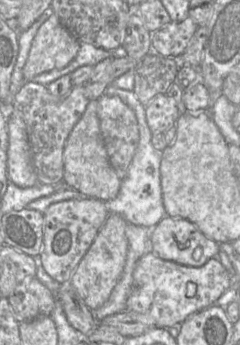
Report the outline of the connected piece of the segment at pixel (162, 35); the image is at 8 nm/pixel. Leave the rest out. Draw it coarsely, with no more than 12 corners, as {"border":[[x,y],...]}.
{"border":[[189,16],[151,33],[152,52],[180,58],[198,25]]}

